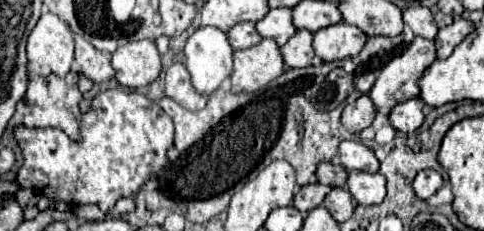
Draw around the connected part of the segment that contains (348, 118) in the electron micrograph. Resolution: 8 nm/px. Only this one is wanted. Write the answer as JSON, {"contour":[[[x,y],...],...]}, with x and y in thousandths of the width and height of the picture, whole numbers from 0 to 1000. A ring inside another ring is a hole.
{"contour":[[[746,411],[733,446],[713,455],[713,472],[705,489],[705,532],[717,567],[742,576],[742,567],[750,567],[754,550],[762,550],[771,532],[775,489],[779,489],[779,472],[767,446],[762,411]]]}

